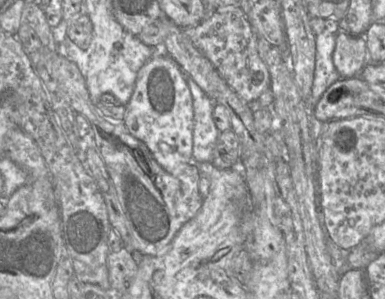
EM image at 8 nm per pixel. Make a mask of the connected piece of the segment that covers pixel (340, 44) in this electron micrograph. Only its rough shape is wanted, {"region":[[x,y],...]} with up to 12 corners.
{"region":[[339,30],[333,64],[343,78],[367,64],[363,36]]}

